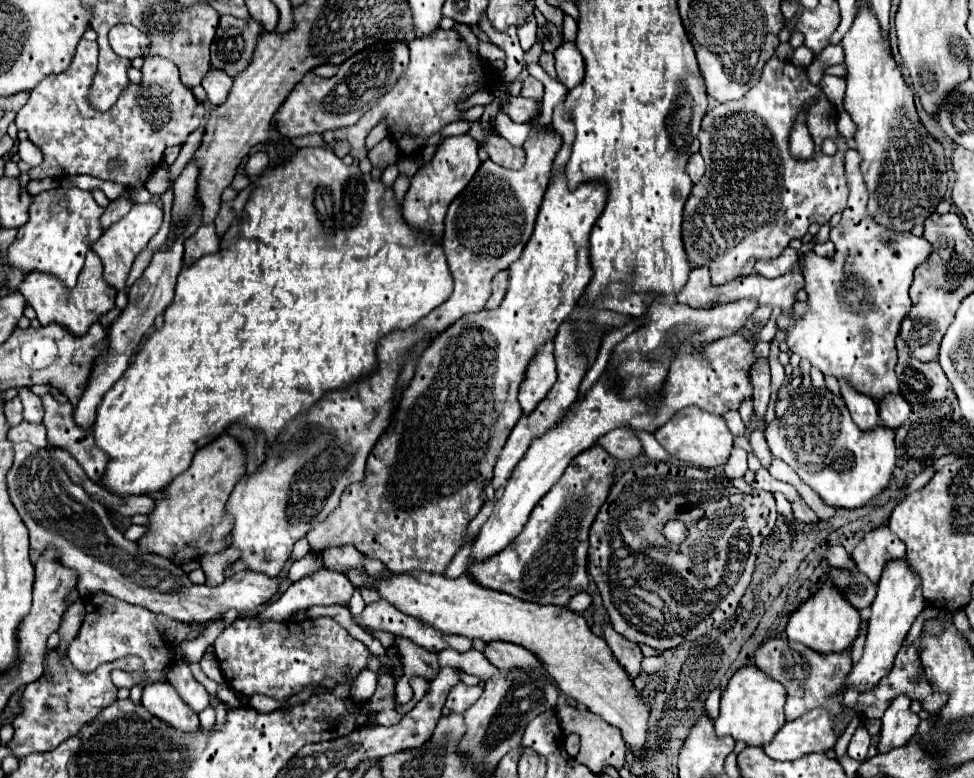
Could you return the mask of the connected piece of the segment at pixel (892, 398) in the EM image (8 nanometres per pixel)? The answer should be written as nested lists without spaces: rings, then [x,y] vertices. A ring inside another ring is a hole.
[[[888,394],[878,402],[880,422],[888,428],[898,428],[910,414],[910,404],[900,394]]]

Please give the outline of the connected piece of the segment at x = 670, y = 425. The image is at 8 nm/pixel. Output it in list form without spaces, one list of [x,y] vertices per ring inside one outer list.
[[[688,406],[680,412],[676,412],[674,418],[670,418],[664,426],[660,426],[654,432],[654,436],[672,458],[678,458],[682,462],[688,462],[688,464],[694,464],[700,468],[716,468],[720,464],[726,464],[726,460],[730,458],[732,442],[734,442],[734,436],[728,430],[722,416],[710,414],[696,406]]]

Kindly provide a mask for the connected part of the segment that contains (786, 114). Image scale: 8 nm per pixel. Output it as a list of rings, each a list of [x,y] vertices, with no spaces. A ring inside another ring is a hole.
[[[772,56],[768,66],[764,66],[760,82],[740,100],[718,104],[710,112],[706,112],[702,120],[700,138],[700,154],[706,162],[706,172],[692,186],[688,202],[684,204],[684,220],[682,220],[682,242],[692,268],[704,266],[710,270],[712,284],[722,286],[740,276],[742,266],[750,260],[772,260],[776,258],[790,240],[802,238],[808,232],[810,224],[826,224],[836,212],[842,212],[848,200],[848,180],[844,176],[844,156],[848,144],[844,136],[836,130],[838,112],[826,98],[820,86],[810,84],[806,70],[794,66],[788,60],[780,60]],[[776,72],[782,72],[778,78]],[[806,108],[806,126],[814,140],[814,154],[808,160],[794,158],[790,154],[790,130],[800,112]],[[826,138],[834,138],[838,142],[838,152],[834,156],[826,156],[820,144]]]

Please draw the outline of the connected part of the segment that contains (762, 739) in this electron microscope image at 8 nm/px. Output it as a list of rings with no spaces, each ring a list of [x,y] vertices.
[[[754,664],[744,666],[734,672],[720,700],[720,714],[714,720],[714,730],[720,736],[732,736],[734,740],[744,740],[748,746],[764,746],[774,734],[784,726],[784,702],[786,688],[774,678],[766,676]]]

